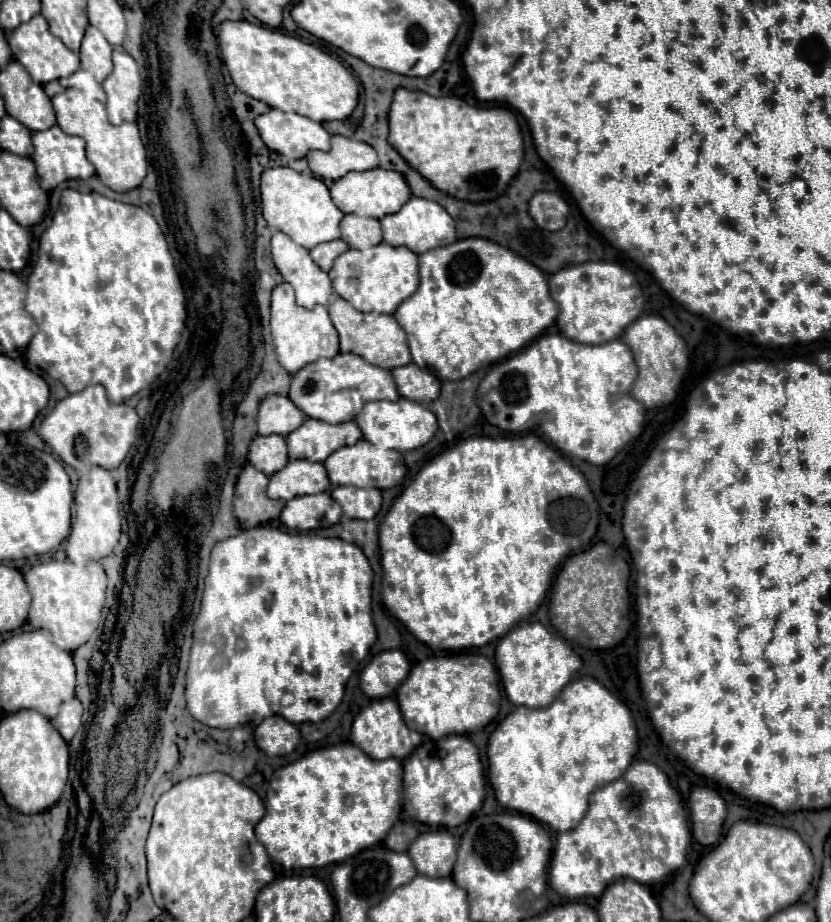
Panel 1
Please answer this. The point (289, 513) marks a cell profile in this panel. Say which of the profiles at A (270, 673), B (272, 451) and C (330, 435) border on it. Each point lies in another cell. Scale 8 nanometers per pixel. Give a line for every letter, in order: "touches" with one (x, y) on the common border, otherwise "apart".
A: touches (299, 531)
B: apart
C: apart

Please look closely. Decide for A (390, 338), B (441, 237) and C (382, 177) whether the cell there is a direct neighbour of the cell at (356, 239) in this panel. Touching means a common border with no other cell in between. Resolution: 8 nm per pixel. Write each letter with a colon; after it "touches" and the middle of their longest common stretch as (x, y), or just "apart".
A: apart
B: touches (381, 229)
C: touches (362, 215)

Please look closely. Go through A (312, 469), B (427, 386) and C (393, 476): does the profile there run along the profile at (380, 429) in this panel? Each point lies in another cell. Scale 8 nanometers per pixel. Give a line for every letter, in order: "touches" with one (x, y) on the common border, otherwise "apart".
A: apart
B: touches (410, 399)
C: touches (383, 446)

